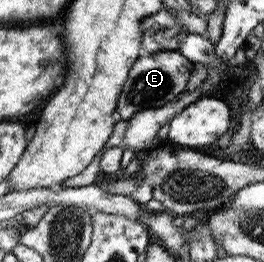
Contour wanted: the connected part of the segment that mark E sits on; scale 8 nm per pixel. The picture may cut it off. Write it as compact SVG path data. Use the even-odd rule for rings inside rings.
M162 51L153 53L149 58L141 57L135 62L133 68L129 70L129 76L124 84L122 94L117 100L117 110L115 114L119 120L127 120L147 108L159 108L165 103L173 100L186 88L191 72L195 68L195 63L187 60L178 51Z

